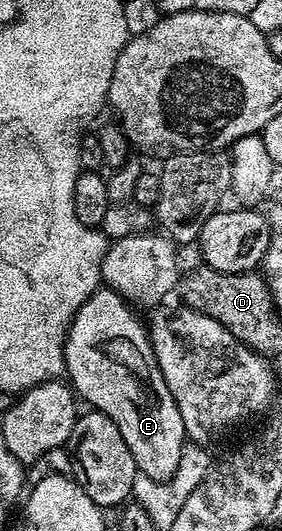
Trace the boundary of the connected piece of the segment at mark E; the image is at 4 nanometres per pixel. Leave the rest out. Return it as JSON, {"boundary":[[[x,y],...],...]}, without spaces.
{"boundary":[[[98,288],[96,293],[89,296],[87,303],[79,307],[69,334],[65,337],[65,373],[74,394],[84,404],[85,401],[89,404],[86,406],[107,415],[107,419],[111,419],[115,427],[119,427],[119,435],[123,435],[123,440],[127,442],[131,459],[135,459],[137,464],[137,471],[153,480],[167,481],[179,467],[187,438],[183,419],[179,419],[179,407],[175,407],[175,399],[171,399],[171,391],[167,391],[163,371],[159,371],[146,322],[140,321],[137,313],[138,310],[113,289]]]}

